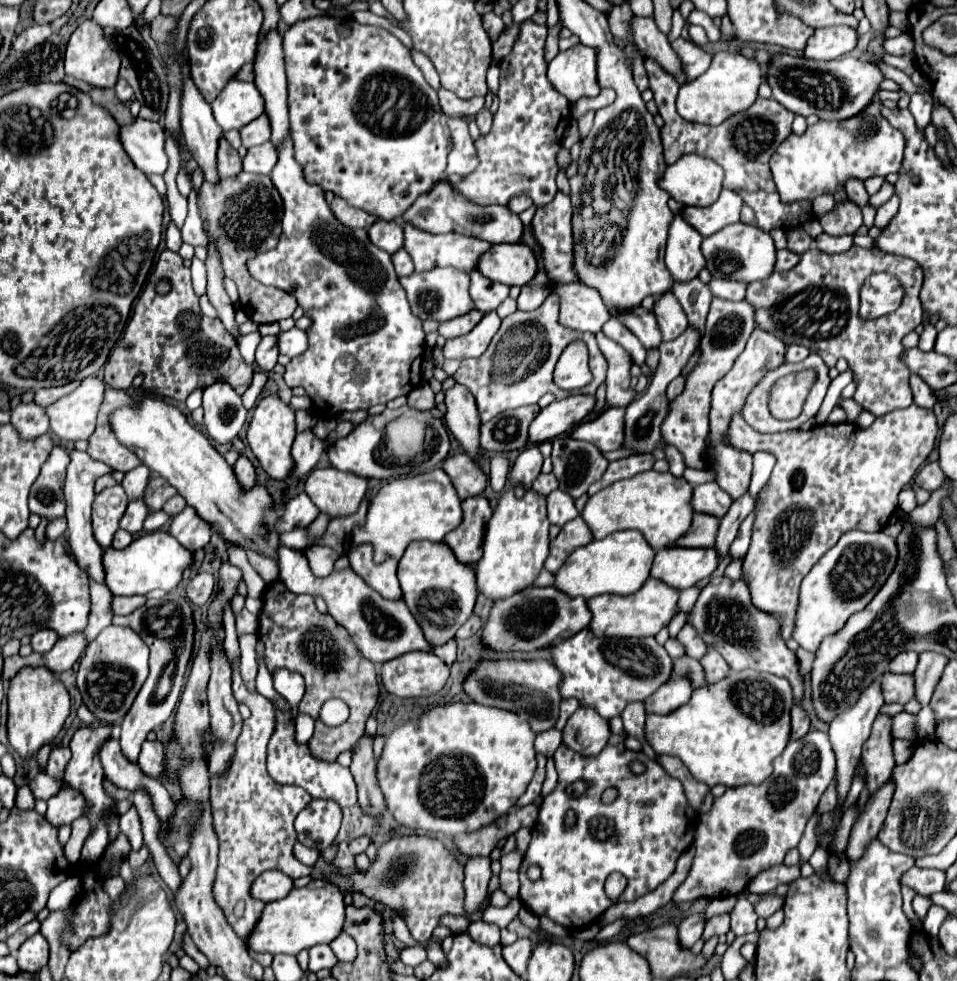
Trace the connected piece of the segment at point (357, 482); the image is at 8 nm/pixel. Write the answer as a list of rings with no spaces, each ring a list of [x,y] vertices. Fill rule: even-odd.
[[[334,467],[314,469],[304,481],[304,491],[312,503],[316,503],[320,513],[336,519],[358,511],[366,493],[366,483],[368,481],[364,477],[344,473]]]

